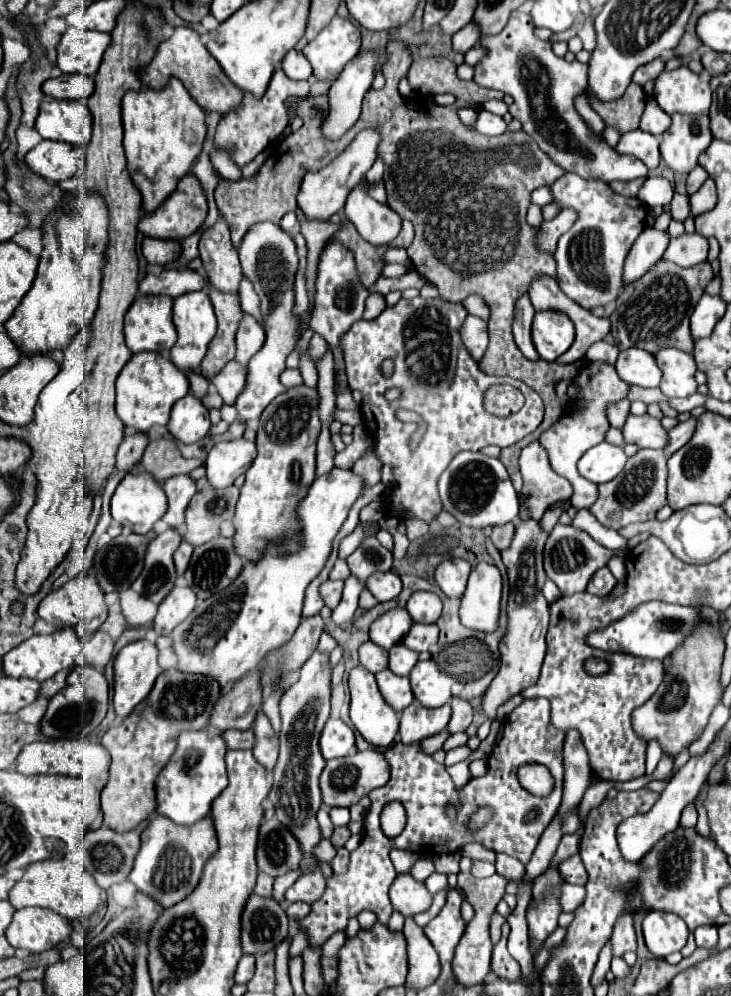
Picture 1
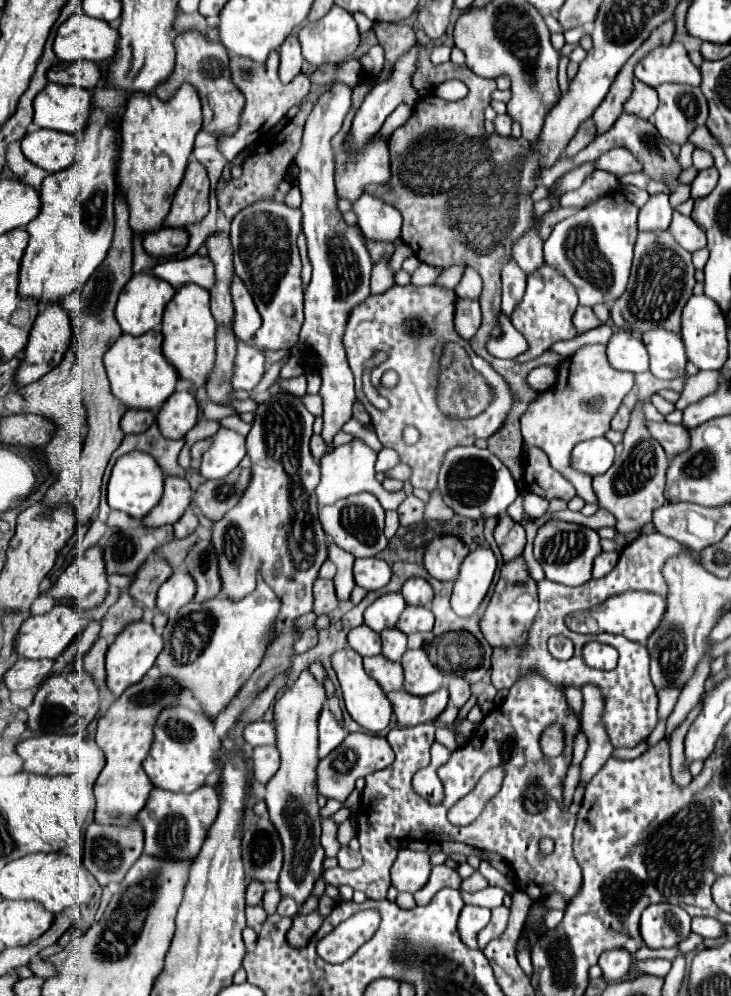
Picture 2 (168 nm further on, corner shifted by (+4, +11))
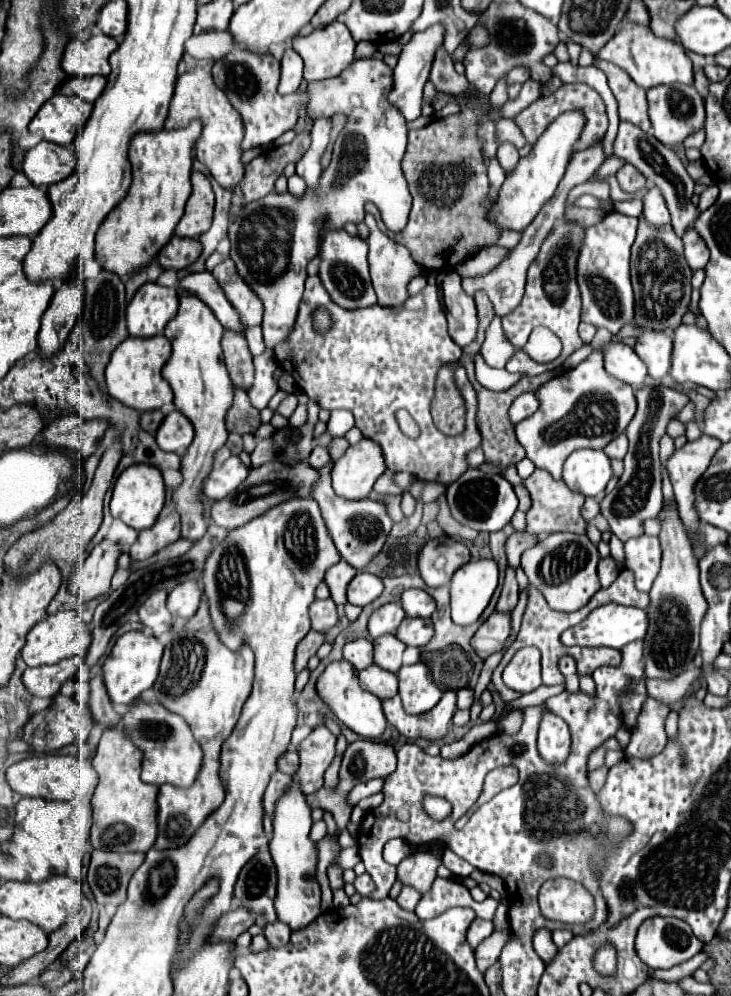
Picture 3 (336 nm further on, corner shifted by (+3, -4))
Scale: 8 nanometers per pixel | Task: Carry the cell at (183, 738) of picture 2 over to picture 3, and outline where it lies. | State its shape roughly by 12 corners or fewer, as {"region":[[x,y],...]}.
{"region":[[139,701],[123,715],[141,781],[187,789],[203,751],[183,717]]}

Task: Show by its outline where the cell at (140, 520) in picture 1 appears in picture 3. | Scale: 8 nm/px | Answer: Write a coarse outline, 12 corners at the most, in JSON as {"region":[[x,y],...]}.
{"region":[[131,465],[115,481],[111,515],[143,531],[165,501],[157,467]]}

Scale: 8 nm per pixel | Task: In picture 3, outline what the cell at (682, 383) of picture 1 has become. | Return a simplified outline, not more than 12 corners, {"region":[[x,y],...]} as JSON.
{"region":[[643,331],[635,353],[657,381],[671,371],[673,339]]}

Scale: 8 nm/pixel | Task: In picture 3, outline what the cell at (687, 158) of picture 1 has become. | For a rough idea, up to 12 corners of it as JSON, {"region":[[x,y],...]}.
{"region":[[693,85],[647,91],[655,137],[681,145],[703,129],[705,105]]}

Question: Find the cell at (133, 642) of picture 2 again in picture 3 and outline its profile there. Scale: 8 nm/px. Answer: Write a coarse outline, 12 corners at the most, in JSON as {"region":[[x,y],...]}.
{"region":[[129,631],[103,665],[111,701],[151,689],[163,645]]}

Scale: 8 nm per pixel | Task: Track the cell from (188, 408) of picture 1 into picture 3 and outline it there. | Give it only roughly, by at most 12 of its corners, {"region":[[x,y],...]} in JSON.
{"region":[[171,411],[159,431],[163,451],[187,449],[193,425],[181,411]]}

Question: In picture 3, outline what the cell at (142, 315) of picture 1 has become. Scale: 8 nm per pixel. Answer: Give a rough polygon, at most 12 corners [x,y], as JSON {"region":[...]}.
{"region":[[145,283],[127,305],[131,337],[161,335],[179,293]]}

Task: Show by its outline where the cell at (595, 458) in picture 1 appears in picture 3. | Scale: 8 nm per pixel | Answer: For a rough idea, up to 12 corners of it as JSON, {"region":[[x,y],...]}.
{"region":[[573,451],[563,467],[567,487],[603,497],[611,475],[605,451]]}

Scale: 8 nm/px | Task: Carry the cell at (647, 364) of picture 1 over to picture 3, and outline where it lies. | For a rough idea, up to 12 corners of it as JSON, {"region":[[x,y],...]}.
{"region":[[611,343],[605,371],[633,387],[647,367],[625,343]]}

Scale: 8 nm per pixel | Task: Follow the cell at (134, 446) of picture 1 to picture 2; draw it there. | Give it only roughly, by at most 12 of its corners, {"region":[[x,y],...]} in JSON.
{"region":[[130,408],[122,418],[126,434],[144,432],[154,422],[152,410]]}

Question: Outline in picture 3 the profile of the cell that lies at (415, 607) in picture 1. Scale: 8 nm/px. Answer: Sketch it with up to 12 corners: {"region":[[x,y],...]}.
{"region":[[407,589],[401,603],[409,617],[431,617],[435,599],[423,589]]}

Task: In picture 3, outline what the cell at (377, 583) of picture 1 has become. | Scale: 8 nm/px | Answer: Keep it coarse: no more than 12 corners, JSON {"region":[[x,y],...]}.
{"region":[[357,573],[347,587],[351,605],[365,607],[383,593],[383,581]]}

